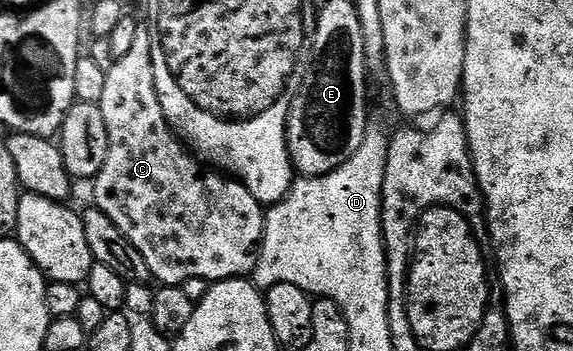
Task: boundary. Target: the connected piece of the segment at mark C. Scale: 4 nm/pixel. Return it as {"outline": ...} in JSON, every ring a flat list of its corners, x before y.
{"outline":[[139,28,135,32,135,40,132,47,127,52,127,56,116,59,113,67,105,72,105,83,99,95,99,105,103,112,103,124,107,124,107,160,103,160,103,168,98,172,97,177,92,179,93,198,96,209,102,210,107,216,111,216,111,221,135,248,139,248,139,256,147,260,147,268,154,279,158,278,161,286,183,286,187,280,199,277,207,280,210,284,222,282,228,278,239,278,252,275,257,266,257,253,261,245,261,238,265,234,265,215,260,202,251,196,251,192,244,184,238,182,232,176,226,176,213,168,206,168,186,147,182,139,178,138,169,127,167,116,163,112,163,104,159,104,159,92,155,92,155,68,151,64,151,40,149,31,145,28]]}

